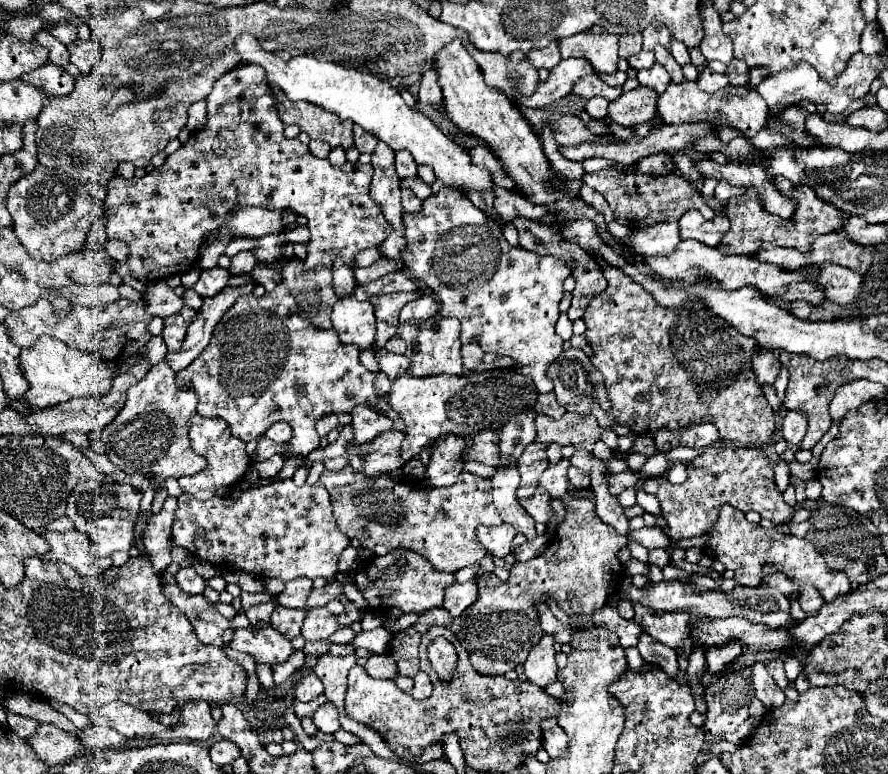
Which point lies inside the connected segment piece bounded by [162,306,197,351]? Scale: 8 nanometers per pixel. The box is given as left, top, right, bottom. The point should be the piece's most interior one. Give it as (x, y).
(173, 333)

